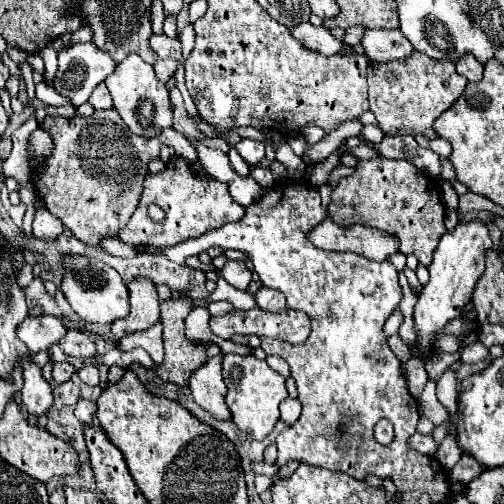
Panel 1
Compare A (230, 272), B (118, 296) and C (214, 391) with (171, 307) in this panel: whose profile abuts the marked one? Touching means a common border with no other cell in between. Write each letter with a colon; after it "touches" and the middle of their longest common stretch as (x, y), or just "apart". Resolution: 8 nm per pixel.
A: apart
B: apart
C: touches (201, 366)

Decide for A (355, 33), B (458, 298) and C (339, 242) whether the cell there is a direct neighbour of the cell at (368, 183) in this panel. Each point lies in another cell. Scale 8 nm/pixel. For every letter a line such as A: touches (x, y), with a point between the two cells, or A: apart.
A: apart
B: touches (436, 246)
C: touches (371, 228)

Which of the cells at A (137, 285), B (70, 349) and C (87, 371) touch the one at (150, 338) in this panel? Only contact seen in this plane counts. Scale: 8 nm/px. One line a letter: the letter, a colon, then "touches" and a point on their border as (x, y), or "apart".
A: touches (140, 330)
B: apart
C: apart

